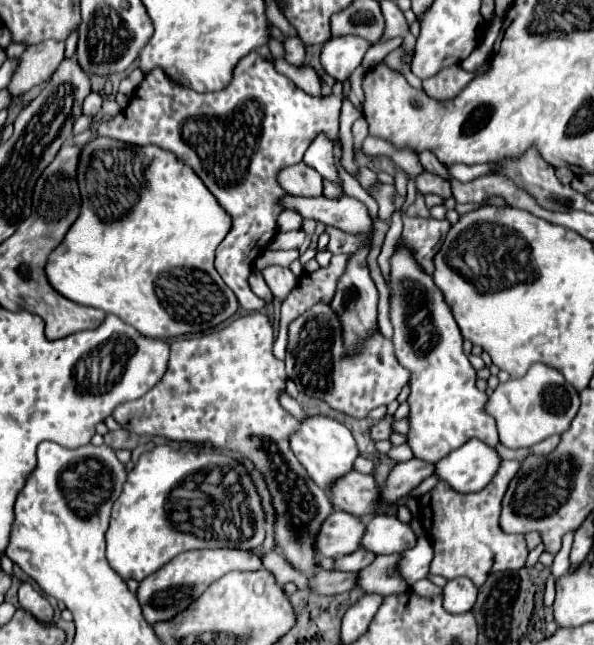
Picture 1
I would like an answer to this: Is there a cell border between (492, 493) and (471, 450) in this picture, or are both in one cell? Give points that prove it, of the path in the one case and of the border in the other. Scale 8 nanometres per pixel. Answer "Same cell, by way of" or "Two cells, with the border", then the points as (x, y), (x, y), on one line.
Two cells, with the border (439, 482), (447, 483), (458, 493), (475, 493), (484, 489), (488, 483), (491, 483), (501, 463)

